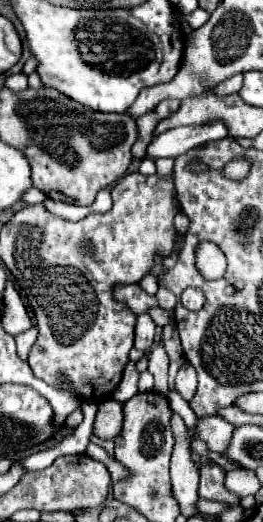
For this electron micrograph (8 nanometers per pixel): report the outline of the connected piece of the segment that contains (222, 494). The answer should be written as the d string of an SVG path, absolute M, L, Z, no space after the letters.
M212 462L202 464L198 494L200 498L206 498L206 500L218 500L218 502L228 502L232 506L238 506L240 500L224 488L224 476L226 476L226 470L220 468L218 464L212 464Z

